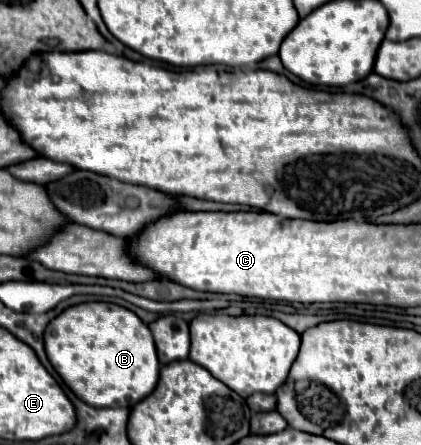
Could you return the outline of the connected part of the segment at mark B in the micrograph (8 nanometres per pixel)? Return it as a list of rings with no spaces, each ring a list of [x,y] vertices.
[[[86,302],[66,308],[46,326],[44,346],[50,364],[66,386],[80,400],[96,408],[132,408],[158,382],[160,362],[148,326],[134,312],[118,304]]]

